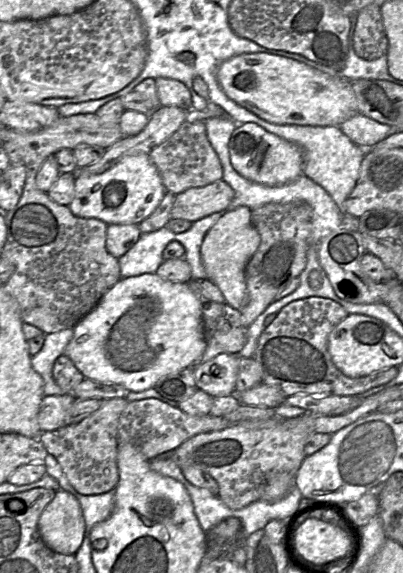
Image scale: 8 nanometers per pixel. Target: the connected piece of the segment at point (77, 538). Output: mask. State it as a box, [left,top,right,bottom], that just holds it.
[38,491,85,555]

